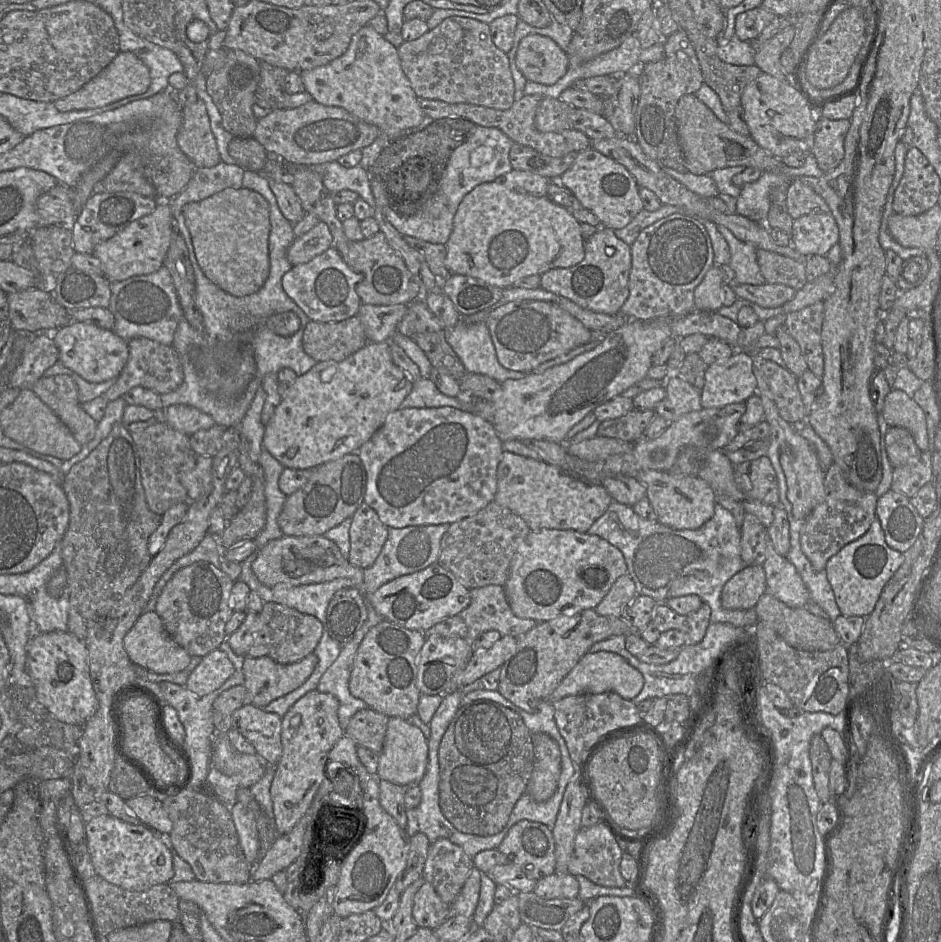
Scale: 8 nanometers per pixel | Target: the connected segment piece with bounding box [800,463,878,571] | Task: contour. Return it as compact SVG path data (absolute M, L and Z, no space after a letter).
M836 463L830 466L825 473L825 498L813 509L800 530L801 550L816 571L825 570L832 556L869 530L876 517L877 500L875 492L864 492L851 485Z

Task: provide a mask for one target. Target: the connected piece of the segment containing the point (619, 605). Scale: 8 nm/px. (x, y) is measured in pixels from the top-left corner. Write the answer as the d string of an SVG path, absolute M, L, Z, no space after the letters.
M628 573L624 574L613 583L609 592L595 607L595 611L602 616L621 617L624 608L635 596L635 583Z

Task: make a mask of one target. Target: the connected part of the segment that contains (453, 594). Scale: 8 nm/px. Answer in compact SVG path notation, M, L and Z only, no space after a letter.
M435 563L387 582L366 601L385 620L412 631L425 632L442 620L459 615L470 603L470 590L452 572Z

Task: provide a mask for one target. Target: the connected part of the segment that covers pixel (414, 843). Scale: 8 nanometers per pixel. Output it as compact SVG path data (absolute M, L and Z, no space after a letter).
M424 833L410 837L410 848L405 869L397 877L394 887L402 894L414 881L423 877L423 868L428 854L429 840Z

